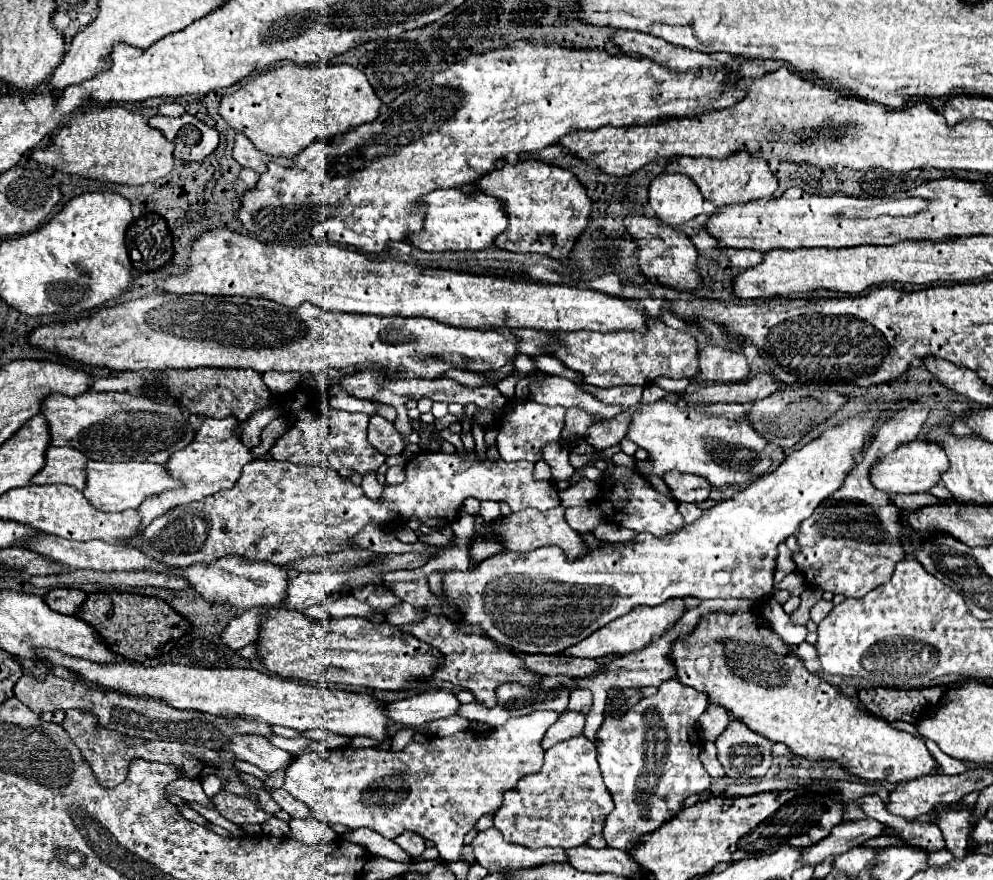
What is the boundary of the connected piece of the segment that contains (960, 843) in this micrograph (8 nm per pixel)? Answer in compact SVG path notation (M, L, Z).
M937 804L935 806L937 814L931 816L931 822L935 826L939 826L939 830L943 832L943 838L947 842L947 850L955 858L967 856L969 832L977 820L971 810L973 810L973 806L957 808L957 804Z

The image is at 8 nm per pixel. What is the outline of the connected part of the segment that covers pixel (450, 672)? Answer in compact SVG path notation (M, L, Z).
M427 578L407 580L407 582L391 582L387 588L401 602L411 604L415 610L425 610L425 616L421 620L417 620L415 624L401 626L401 632L411 634L411 636L427 642L429 646L437 648L439 652L443 652L441 666L427 680L429 686L441 690L445 682L451 682L457 688L469 690L475 696L475 702L479 702L479 704L483 704L487 708L493 708L493 706L497 706L497 696L495 696L497 686L507 684L507 682L515 682L515 684L523 684L523 686L533 688L533 686L541 684L543 676L527 670L525 664L523 664L523 660L511 648L507 648L505 644L499 644L499 642L491 640L489 636L483 636L483 634L465 634L461 630L459 622L455 622L449 616L445 616L443 610L441 610L443 600L437 598L431 592L431 588L427 584Z

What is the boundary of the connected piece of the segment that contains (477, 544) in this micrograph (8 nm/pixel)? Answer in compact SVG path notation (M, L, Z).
M477 536L469 548L469 556L479 564L481 560L485 560L485 556L493 556L495 552L505 550L497 540L483 540L481 536Z

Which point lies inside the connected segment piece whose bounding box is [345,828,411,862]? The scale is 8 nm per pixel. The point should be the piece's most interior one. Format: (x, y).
(380, 847)

